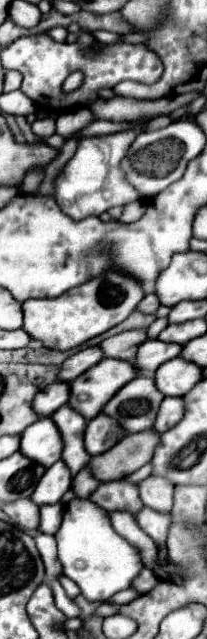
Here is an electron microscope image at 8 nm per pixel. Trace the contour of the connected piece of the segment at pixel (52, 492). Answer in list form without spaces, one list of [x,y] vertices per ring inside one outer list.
[[[56,462],[52,464],[44,476],[40,478],[36,490],[32,492],[30,500],[36,506],[44,506],[44,504],[58,504],[62,500],[62,496],[68,492],[70,488],[70,470],[64,466],[64,462]]]

